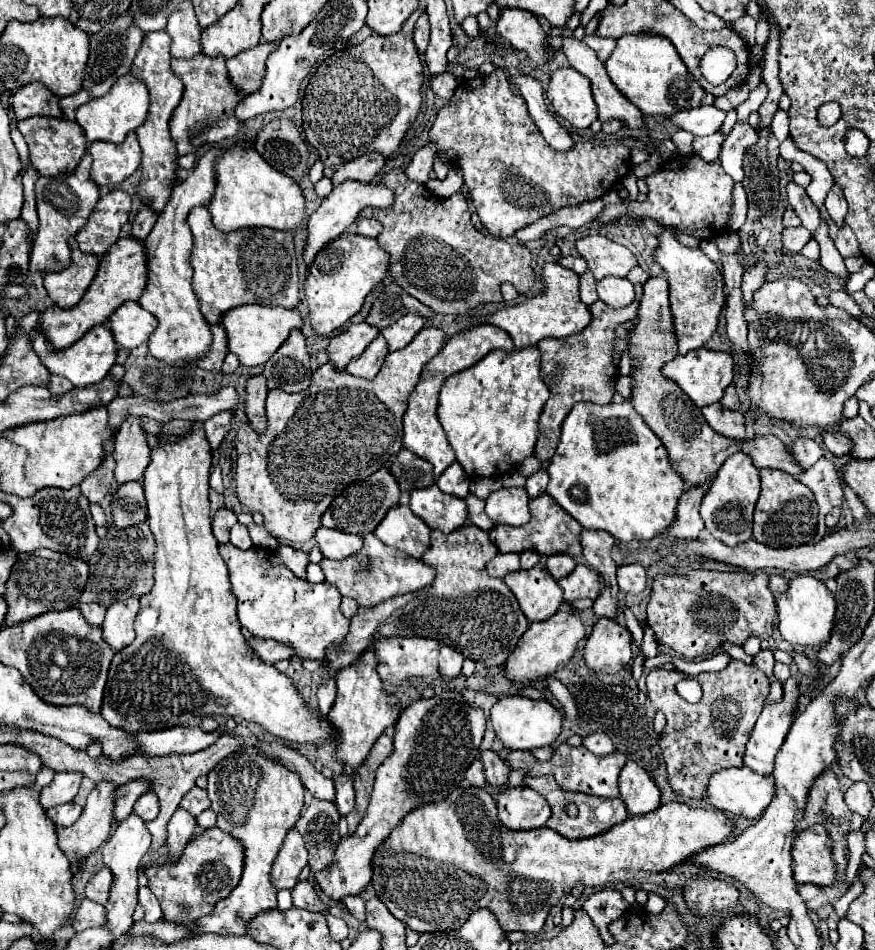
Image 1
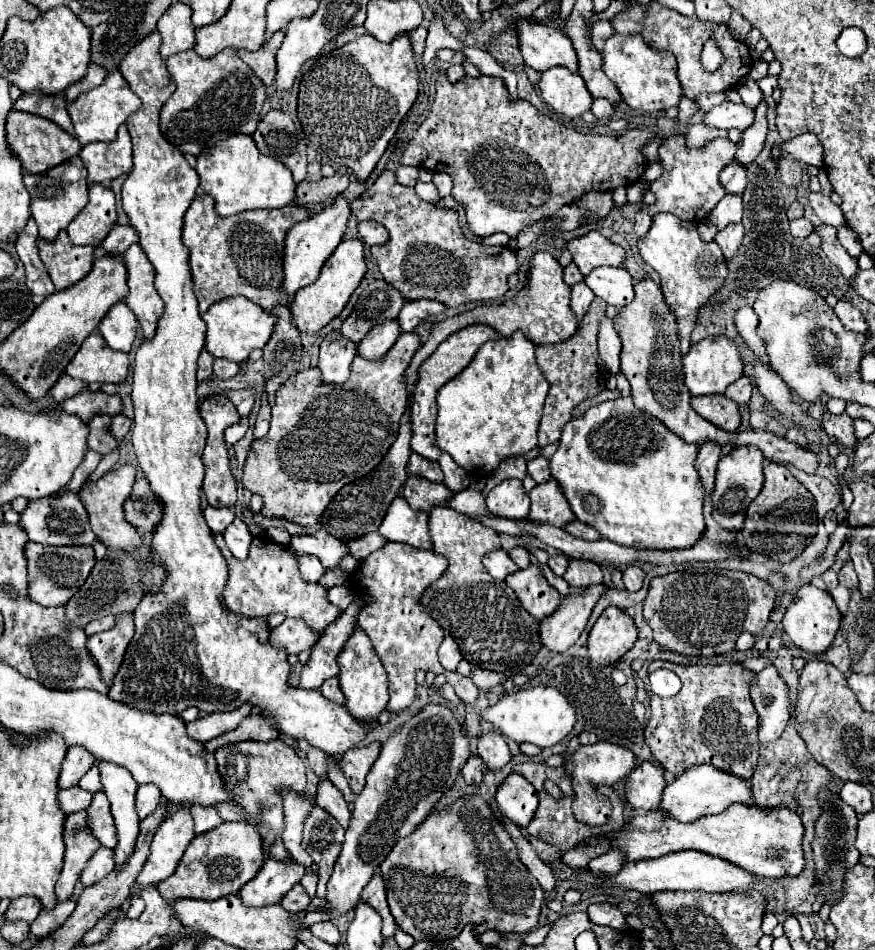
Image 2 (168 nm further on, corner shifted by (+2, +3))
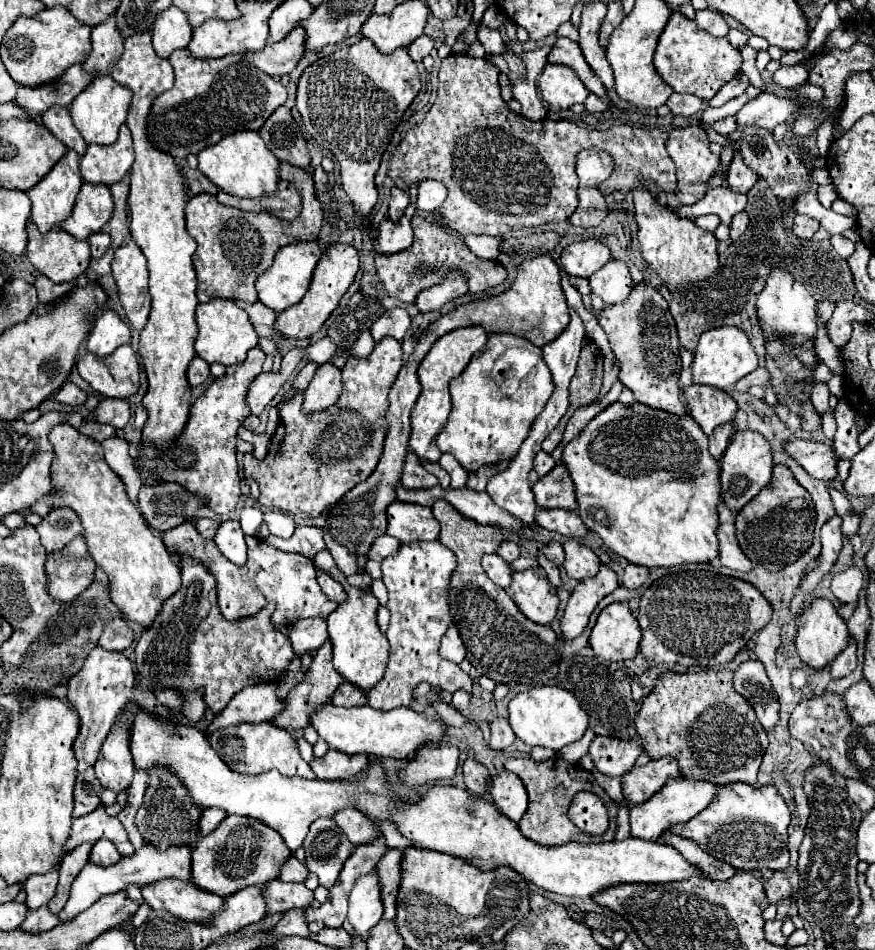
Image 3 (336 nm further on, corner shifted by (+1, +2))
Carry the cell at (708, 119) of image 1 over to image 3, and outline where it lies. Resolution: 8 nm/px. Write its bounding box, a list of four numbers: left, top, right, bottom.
[737,93,803,129]

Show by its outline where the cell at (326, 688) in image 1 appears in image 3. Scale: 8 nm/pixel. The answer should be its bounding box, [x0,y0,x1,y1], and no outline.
[331,681,367,707]

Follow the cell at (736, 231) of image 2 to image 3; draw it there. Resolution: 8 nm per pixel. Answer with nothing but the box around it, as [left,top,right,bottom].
[731,211,749,241]

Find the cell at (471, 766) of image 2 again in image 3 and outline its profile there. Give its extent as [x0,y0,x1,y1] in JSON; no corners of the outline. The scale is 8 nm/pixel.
[463,757,489,795]

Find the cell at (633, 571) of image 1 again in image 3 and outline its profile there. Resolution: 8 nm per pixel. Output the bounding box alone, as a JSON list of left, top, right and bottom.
[623,565,649,589]

